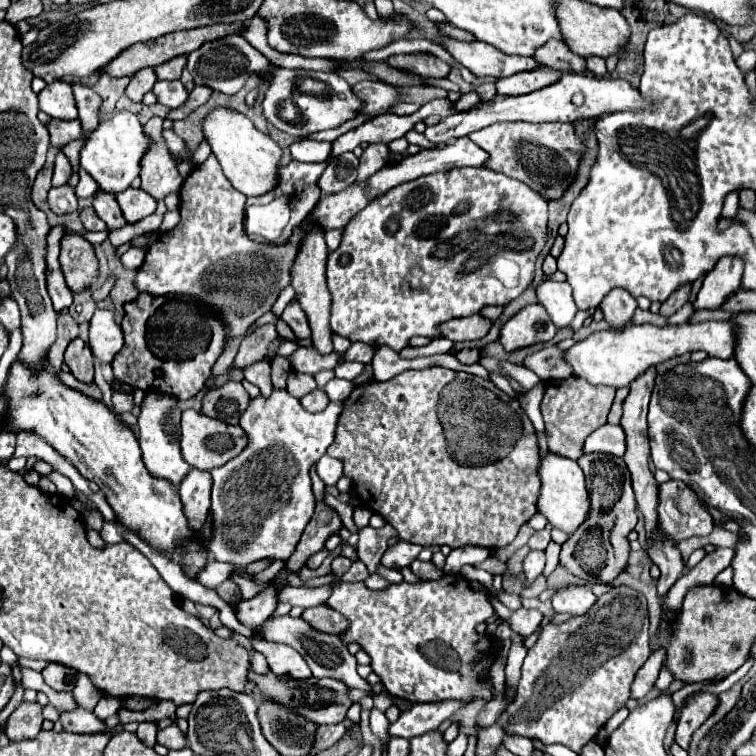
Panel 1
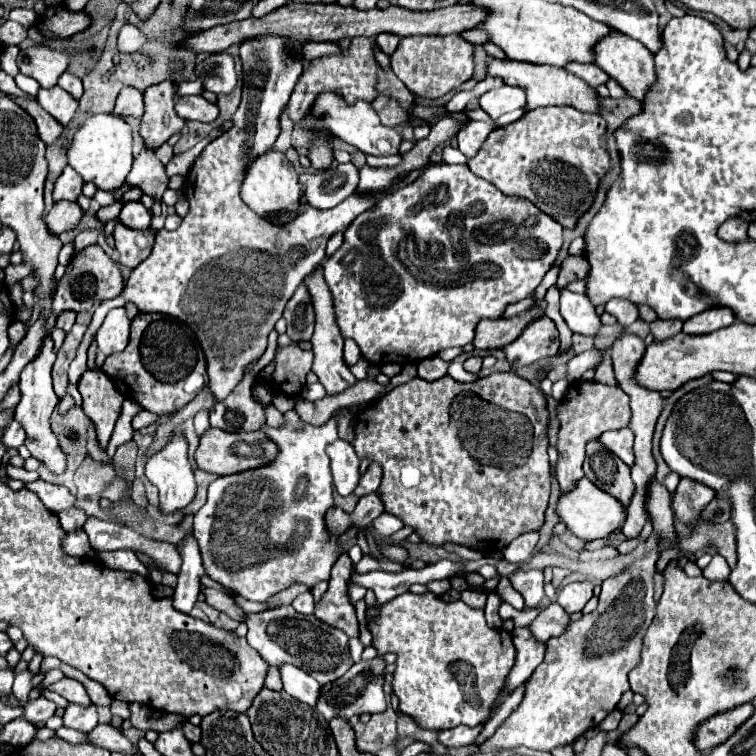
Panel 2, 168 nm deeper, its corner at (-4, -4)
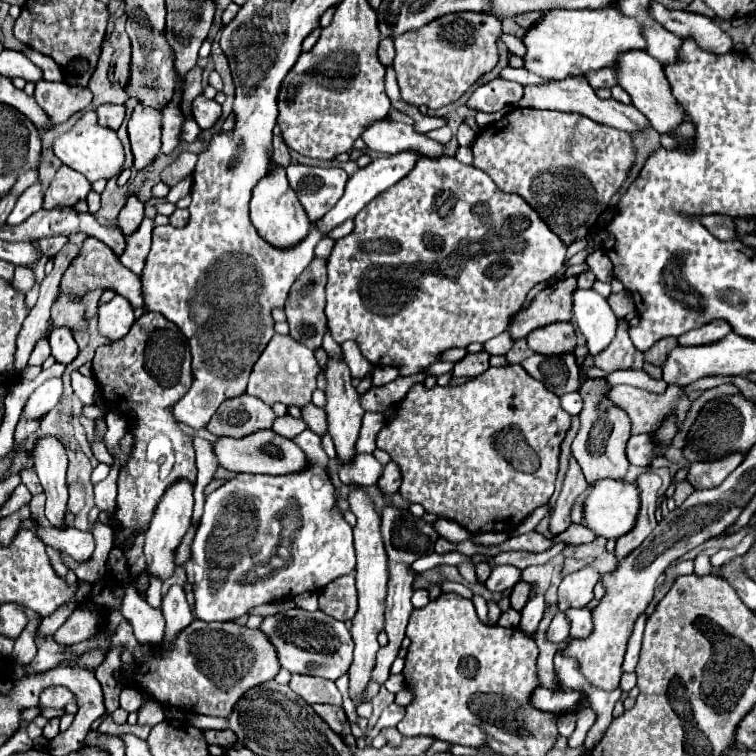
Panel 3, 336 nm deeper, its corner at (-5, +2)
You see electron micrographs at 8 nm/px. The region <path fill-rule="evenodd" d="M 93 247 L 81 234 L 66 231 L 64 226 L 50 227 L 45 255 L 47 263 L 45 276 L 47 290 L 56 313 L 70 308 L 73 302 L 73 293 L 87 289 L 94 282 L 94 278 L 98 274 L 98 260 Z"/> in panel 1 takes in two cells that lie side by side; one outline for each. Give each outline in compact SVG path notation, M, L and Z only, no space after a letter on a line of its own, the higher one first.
M64 226L50 227L45 255L45 261L47 263L45 269L46 285L53 303L53 309L56 310L56 313L70 308L74 293L65 282L59 262L60 241L63 233L66 233L66 227Z
M66 231L61 237L61 271L67 286L74 293L87 289L98 274L98 260L93 247L81 234L74 231Z

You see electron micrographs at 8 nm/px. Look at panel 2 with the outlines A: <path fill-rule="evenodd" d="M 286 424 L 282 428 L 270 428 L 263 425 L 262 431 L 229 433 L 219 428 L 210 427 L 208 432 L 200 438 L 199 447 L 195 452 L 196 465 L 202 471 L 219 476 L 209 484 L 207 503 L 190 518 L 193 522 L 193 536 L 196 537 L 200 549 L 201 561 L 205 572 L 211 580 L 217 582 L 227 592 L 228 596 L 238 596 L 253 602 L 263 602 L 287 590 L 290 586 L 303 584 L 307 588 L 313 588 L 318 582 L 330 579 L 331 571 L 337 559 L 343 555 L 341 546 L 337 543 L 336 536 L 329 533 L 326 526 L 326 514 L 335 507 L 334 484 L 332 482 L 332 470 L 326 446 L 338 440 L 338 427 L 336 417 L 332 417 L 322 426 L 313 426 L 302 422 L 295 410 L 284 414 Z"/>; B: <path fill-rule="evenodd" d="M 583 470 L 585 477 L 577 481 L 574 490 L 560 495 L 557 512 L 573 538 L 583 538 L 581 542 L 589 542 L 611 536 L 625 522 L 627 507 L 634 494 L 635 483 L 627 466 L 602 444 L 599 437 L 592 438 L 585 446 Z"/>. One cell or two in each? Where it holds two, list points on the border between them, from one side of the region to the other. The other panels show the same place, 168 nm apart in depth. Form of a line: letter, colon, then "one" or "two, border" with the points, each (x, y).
A: two, border (261, 431), (277, 446), (274, 460), (261, 467), (219, 477)
B: two, border (585, 477), (602, 490), (613, 495), (626, 507)

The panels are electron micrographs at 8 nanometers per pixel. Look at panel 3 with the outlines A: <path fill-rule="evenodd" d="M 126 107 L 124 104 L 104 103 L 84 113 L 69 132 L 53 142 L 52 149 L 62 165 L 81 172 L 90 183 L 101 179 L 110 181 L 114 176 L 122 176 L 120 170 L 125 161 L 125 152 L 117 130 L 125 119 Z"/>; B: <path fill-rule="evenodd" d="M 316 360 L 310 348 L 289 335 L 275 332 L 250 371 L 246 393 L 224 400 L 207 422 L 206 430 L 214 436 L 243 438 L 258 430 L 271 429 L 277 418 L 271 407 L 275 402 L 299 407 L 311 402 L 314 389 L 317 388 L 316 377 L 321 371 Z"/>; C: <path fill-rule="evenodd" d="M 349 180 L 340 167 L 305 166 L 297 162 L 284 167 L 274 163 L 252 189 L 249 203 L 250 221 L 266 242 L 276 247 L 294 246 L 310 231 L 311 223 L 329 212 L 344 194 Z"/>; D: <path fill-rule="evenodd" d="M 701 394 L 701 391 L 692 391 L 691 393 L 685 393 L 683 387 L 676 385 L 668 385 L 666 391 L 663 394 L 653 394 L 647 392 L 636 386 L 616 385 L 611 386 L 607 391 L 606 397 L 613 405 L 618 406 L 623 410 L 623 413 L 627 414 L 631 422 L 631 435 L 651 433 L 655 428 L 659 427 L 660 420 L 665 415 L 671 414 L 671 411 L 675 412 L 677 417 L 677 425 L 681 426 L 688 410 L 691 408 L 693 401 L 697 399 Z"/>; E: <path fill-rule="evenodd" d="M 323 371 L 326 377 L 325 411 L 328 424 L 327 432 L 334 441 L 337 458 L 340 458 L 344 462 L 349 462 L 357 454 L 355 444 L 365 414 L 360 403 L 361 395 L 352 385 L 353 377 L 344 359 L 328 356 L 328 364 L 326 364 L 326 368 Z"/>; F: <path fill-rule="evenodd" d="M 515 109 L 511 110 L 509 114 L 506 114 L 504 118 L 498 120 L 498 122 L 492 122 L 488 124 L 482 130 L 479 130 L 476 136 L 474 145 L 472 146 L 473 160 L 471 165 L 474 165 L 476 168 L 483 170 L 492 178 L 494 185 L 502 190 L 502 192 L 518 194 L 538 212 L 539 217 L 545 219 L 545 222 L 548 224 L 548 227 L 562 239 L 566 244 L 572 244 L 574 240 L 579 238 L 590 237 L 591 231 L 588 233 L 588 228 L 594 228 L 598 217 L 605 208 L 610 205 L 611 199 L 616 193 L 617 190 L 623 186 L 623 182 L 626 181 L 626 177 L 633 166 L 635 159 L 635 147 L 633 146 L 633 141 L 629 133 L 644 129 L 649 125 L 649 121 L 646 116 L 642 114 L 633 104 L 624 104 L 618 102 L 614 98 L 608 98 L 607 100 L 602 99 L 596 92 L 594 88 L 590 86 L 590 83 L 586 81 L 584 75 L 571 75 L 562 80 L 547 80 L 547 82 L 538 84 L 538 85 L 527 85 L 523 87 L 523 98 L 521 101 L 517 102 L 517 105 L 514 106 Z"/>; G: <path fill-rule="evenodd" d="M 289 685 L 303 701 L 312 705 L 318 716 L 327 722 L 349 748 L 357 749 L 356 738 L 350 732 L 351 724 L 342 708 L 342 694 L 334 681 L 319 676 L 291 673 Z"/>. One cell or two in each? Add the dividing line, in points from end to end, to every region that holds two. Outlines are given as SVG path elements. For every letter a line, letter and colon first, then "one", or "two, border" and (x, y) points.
A: two, border (94, 108), (97, 121), (116, 130)
B: two, border (246, 393), (250, 393), (270, 405)
C: two, border (286, 167), (287, 181), (311, 222)
D: one
E: one
F: two, border (516, 106), (582, 113), (599, 123), (623, 129), (628, 133)
G: two, border (312, 705), (320, 702), (341, 706)

